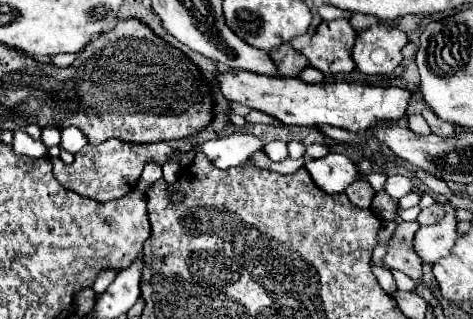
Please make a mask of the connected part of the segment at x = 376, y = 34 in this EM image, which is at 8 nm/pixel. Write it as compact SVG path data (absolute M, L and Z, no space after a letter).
M375 24L369 30L359 32L355 40L355 66L363 74L389 74L401 64L401 48L405 44L407 36L401 30L385 24Z

